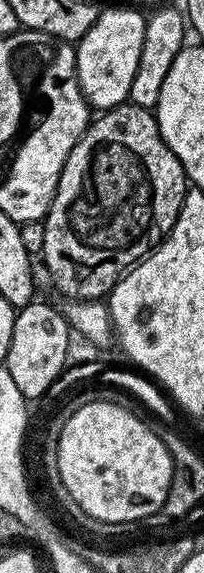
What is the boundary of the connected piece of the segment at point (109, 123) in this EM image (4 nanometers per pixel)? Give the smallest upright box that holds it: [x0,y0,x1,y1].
[40,103,187,301]

